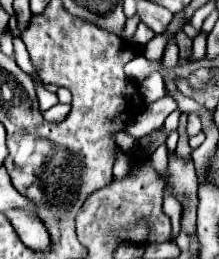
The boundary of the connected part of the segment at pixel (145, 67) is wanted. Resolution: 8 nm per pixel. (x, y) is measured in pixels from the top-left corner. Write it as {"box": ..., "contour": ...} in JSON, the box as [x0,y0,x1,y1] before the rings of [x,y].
{"box":[124,55,162,81],"contour":[[[136,55],[136,59],[132,59],[124,69],[132,81],[142,81],[144,77],[152,75],[154,71],[162,71],[162,63],[154,63],[150,59],[146,59],[144,55]]]}

